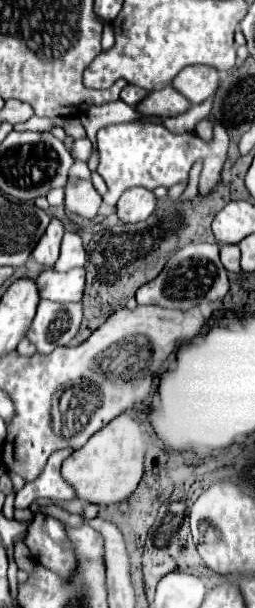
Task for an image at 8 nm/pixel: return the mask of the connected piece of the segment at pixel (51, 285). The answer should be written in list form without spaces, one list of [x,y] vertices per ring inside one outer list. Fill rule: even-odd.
[[[47,268],[37,280],[39,298],[53,300],[53,302],[79,302],[85,286],[85,270],[69,270],[65,274]]]

